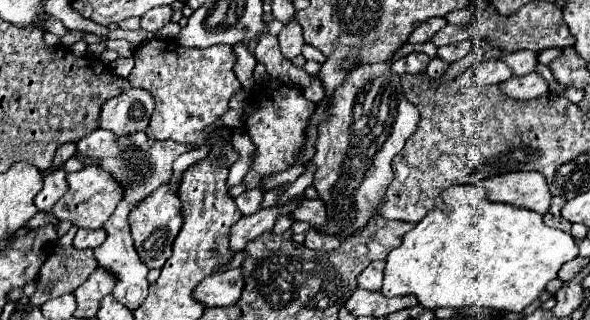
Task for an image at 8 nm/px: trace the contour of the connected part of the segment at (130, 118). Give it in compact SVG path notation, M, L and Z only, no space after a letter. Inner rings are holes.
M129 89L105 103L101 109L103 129L113 131L115 135L129 135L133 131L145 131L153 115L155 101L149 91Z

